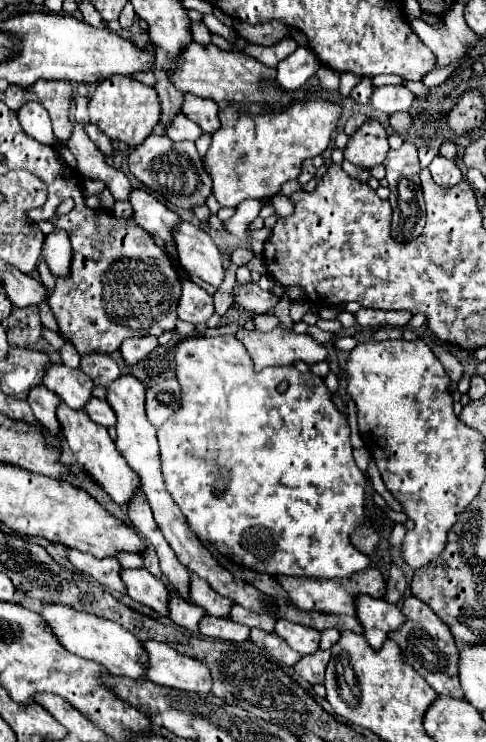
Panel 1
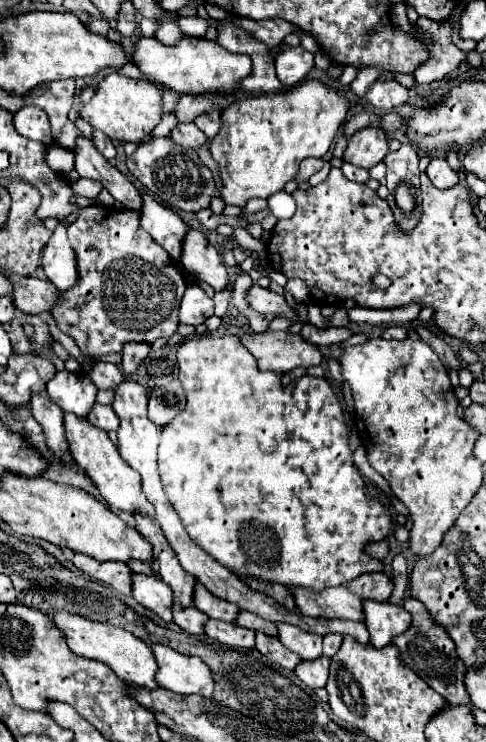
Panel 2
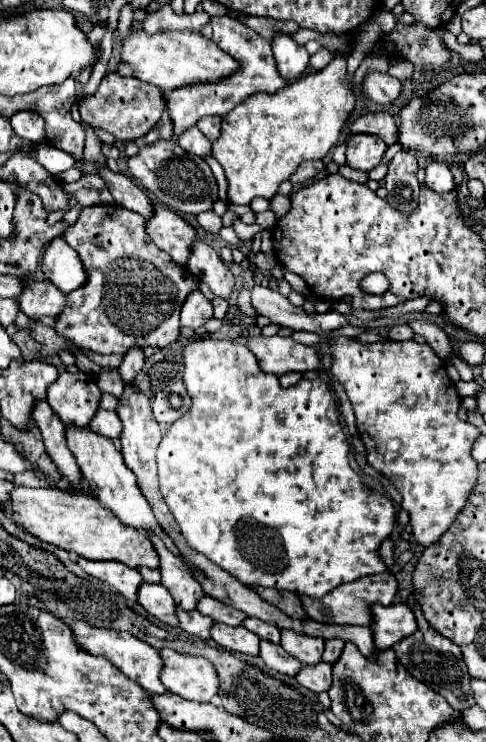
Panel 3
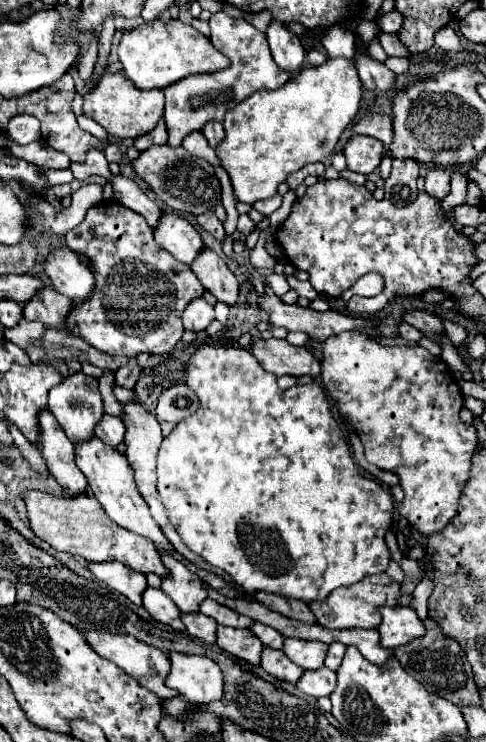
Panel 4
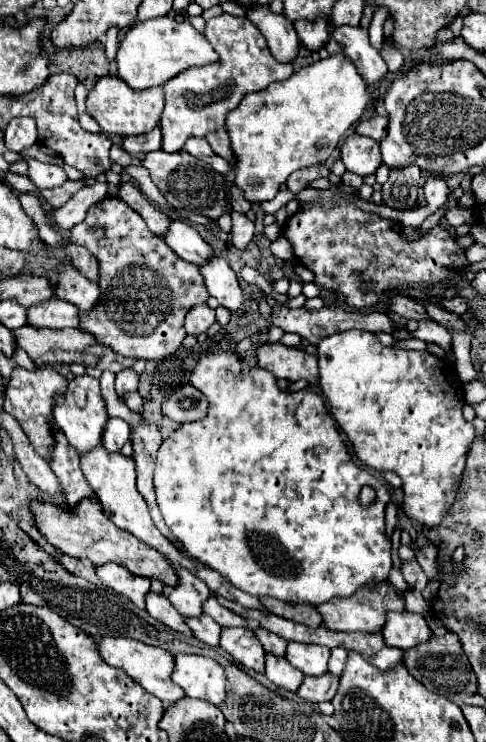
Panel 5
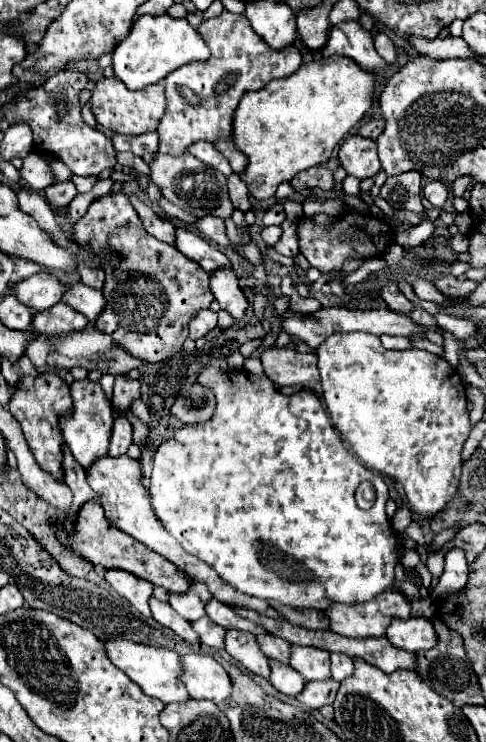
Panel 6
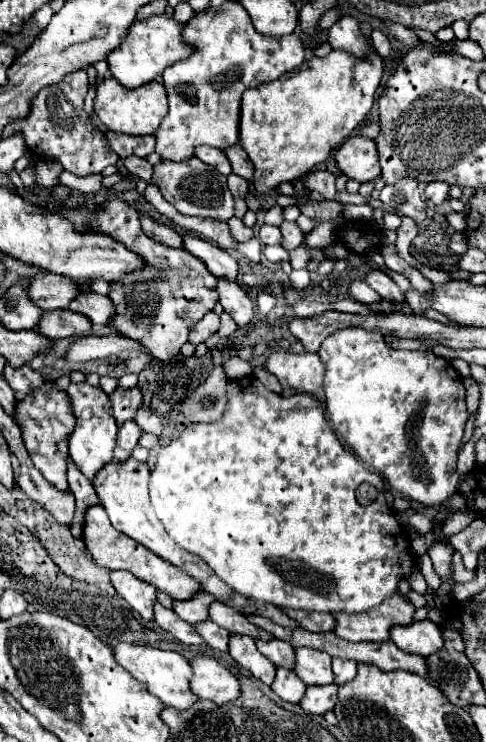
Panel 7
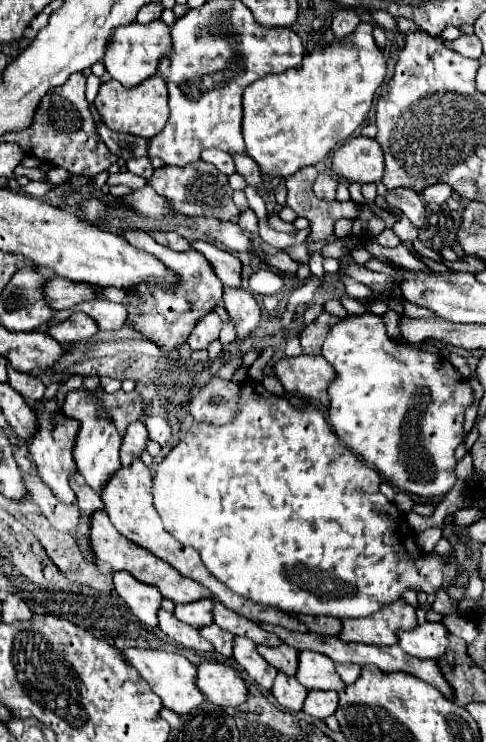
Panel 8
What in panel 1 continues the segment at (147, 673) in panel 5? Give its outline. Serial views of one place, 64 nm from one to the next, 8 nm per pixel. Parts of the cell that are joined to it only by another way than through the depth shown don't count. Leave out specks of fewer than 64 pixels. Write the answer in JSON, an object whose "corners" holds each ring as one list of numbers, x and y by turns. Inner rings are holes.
{"corners":[[46,604,40,616,50,624,56,638,68,652,106,666,110,674,114,676,126,676,132,680,146,678,148,654,144,652,144,644,136,636,132,636,128,630,124,630,120,624,104,620,104,618,96,618,86,612,78,612,68,606,60,606,60,604]]}

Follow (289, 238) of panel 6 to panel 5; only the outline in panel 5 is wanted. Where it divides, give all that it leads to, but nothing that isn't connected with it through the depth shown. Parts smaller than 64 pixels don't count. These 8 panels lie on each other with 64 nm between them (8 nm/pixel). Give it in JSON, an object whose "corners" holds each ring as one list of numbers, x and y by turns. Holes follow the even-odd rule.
{"corners":[[280,236,276,242,272,242,272,254,284,262,292,262,294,260,294,250,292,250,292,242,286,236]]}

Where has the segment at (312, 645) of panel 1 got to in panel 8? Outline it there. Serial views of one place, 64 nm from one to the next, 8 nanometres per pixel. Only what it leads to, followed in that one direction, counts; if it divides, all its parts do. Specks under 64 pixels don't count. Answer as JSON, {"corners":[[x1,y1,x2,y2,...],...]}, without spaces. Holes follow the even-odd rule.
{"corners":[[310,650,300,652,300,666,298,666,296,678,308,690,340,692,346,688,346,684,340,680,340,676,334,668,334,662,328,660,328,656,322,656,322,654,310,652]]}

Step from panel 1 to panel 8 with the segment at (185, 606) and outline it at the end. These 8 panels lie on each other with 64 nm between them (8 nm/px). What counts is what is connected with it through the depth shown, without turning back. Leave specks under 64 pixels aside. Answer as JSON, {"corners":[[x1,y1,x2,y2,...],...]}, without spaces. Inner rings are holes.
{"corners":[[210,624,210,626,204,626,200,628,200,634,212,642,212,646,216,648,218,654,222,654,224,658,230,658,232,656,232,644,234,644,234,636,230,632,224,632,222,628,218,628,216,624]]}

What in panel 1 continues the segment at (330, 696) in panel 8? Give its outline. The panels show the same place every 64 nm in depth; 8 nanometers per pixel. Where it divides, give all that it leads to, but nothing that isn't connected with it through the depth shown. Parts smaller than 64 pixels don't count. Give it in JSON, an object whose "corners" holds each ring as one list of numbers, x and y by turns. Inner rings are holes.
{"corners":[[318,650,318,652,310,654,310,656,304,656,304,658,294,666,294,670,296,670,304,680,308,680,312,686,316,686,316,684,322,684,322,682,324,682,324,672,326,672,328,660,330,660,330,652,328,652,328,650]]}

